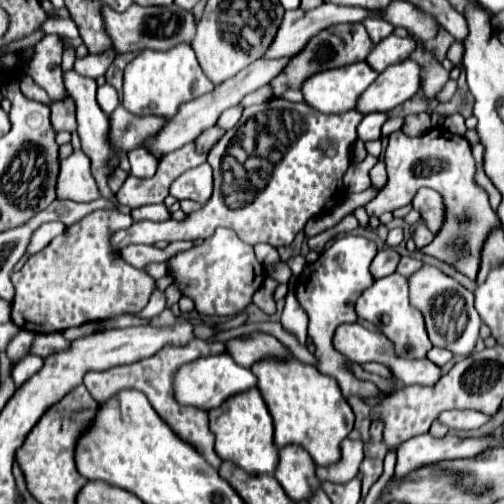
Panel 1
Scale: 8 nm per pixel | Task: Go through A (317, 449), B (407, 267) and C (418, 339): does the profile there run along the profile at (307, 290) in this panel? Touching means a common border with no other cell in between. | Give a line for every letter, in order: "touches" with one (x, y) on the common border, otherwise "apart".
A: touches (334, 380)
B: apart
C: touches (358, 298)

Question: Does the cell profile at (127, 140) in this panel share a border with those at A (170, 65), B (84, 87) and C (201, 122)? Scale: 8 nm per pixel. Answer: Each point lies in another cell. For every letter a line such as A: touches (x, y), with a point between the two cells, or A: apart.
A: touches (142, 115)
B: touches (108, 135)
C: touches (161, 128)

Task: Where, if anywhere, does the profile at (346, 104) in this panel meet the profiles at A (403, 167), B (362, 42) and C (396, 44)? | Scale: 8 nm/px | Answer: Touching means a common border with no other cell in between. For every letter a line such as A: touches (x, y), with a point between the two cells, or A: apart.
A: apart
B: touches (330, 69)
C: touches (372, 67)

